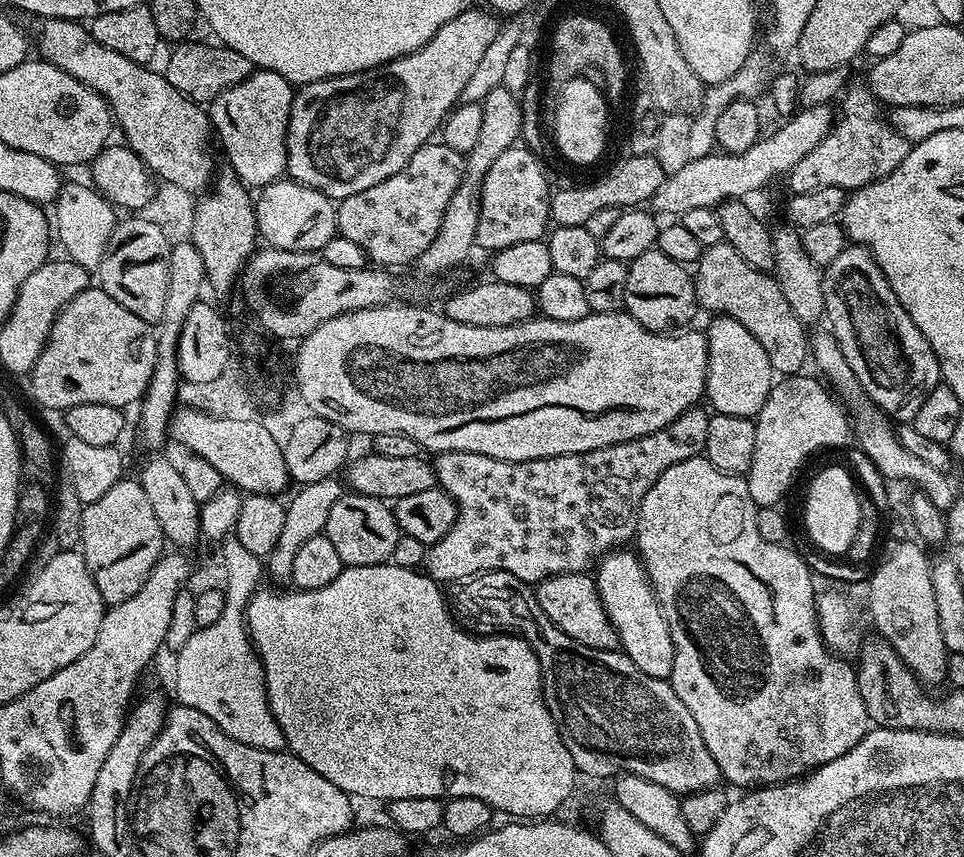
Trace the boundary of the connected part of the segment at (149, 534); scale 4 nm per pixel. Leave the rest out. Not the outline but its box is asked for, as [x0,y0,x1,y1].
[79,479,166,605]

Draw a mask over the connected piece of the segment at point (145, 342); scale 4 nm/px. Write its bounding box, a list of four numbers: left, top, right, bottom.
[32,286,156,410]

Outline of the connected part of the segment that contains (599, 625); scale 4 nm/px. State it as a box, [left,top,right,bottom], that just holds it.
[534,572,619,652]

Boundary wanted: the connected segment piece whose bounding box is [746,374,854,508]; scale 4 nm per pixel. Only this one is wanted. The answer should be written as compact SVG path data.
M797 374L777 379L766 398L766 406L762 406L754 418L754 462L750 462L746 479L750 498L757 508L775 508L781 503L779 500L792 488L796 471L803 466L804 459L811 452L853 443L854 428L850 416L848 420L847 414L840 409L841 401L815 375L808 375Z

